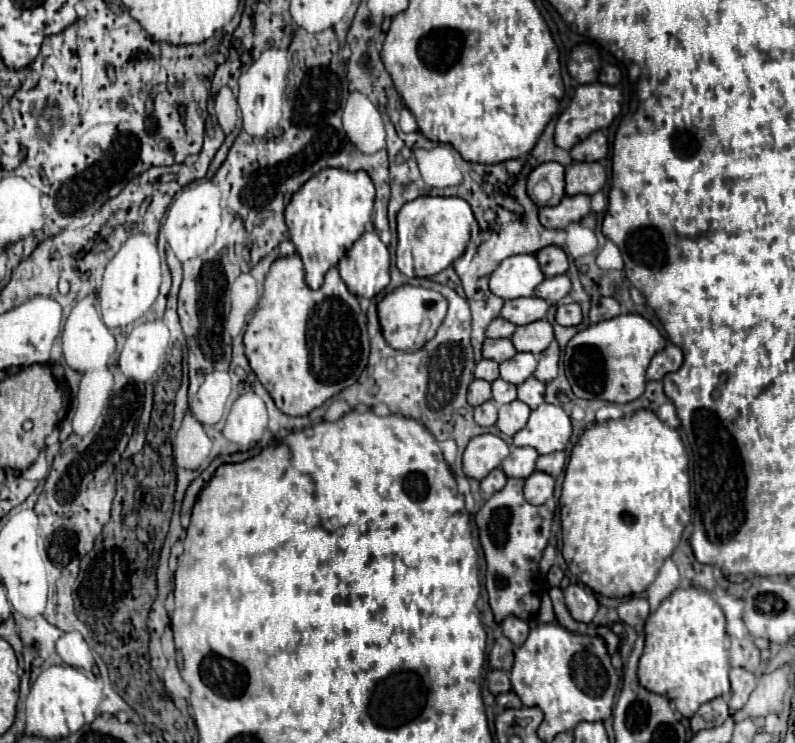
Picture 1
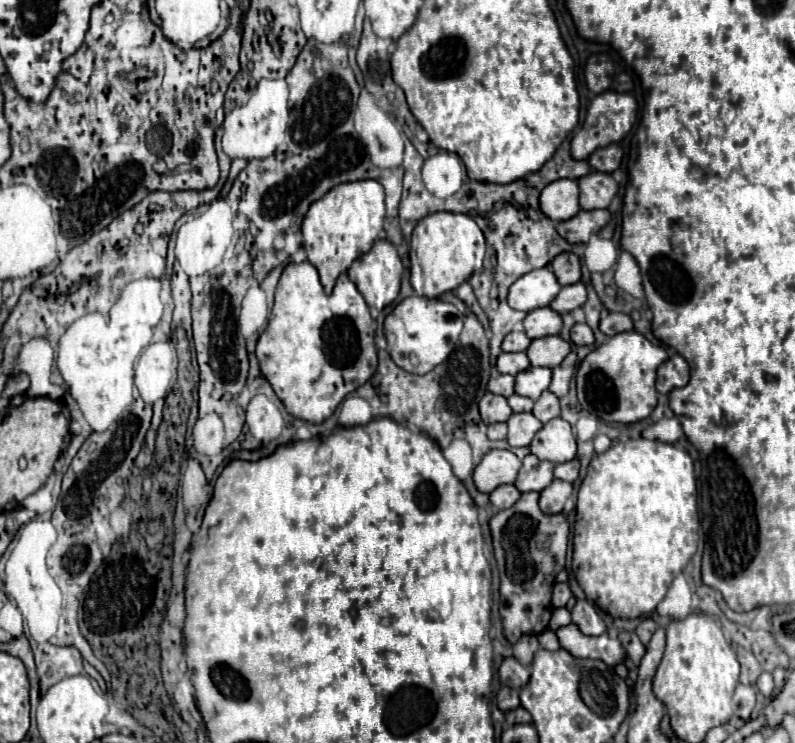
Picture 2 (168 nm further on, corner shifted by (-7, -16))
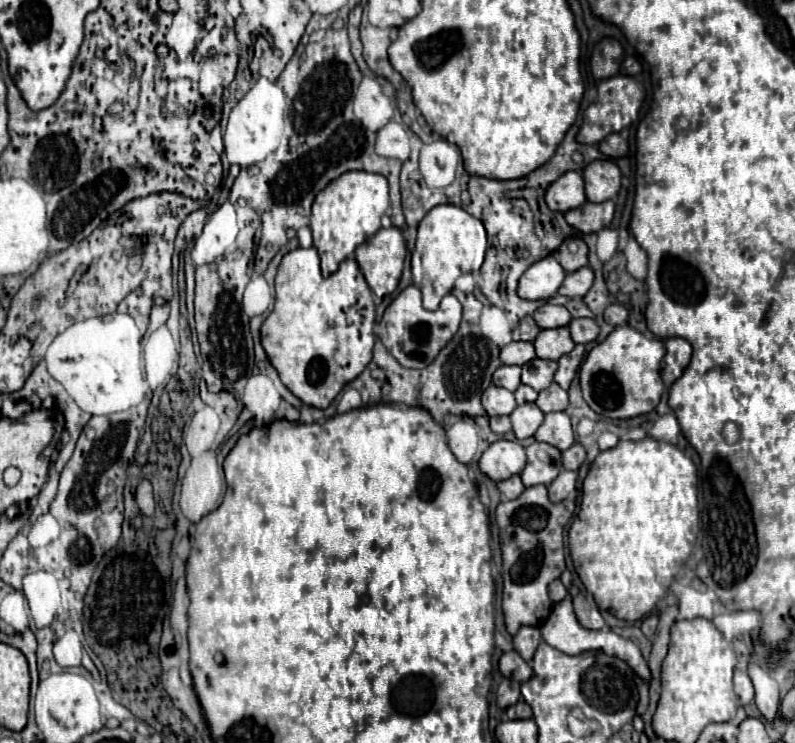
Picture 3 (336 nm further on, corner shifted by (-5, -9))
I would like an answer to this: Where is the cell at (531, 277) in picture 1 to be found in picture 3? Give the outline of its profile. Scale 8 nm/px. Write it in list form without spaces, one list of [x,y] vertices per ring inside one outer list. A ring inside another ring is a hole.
[[[554,255],[536,261],[518,281],[518,295],[530,301],[544,301],[552,297],[562,285],[566,273]]]

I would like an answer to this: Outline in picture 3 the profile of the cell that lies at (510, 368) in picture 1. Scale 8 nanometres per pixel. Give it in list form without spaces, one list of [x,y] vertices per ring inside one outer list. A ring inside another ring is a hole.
[[[544,359],[528,361],[526,365],[522,365],[522,383],[530,385],[534,391],[542,391],[552,383],[556,369],[558,369],[556,361]]]

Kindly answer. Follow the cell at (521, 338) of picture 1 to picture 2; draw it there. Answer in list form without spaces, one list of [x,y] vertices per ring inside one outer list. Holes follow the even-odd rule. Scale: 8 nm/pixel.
[[[544,336],[532,340],[532,344],[526,350],[532,366],[546,366],[546,368],[556,368],[570,352],[572,352],[570,344],[560,336]]]

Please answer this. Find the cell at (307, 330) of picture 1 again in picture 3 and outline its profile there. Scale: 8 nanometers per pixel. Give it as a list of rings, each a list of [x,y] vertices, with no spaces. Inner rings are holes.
[[[314,247],[294,249],[284,255],[276,275],[276,305],[274,311],[262,323],[260,339],[270,363],[280,375],[280,381],[304,405],[326,409],[344,389],[344,385],[348,385],[366,369],[366,365],[372,361],[372,347],[374,347],[372,327],[374,327],[372,291],[366,285],[354,257],[342,261],[338,271],[332,273],[328,279],[324,279],[320,273],[320,257]]]

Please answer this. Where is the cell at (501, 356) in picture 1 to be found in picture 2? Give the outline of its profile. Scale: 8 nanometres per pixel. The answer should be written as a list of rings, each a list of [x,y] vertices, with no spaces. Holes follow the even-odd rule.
[[[502,352],[502,354],[498,356],[498,362],[496,362],[498,372],[502,372],[502,374],[512,374],[512,376],[516,376],[516,374],[522,372],[522,370],[526,370],[528,366],[530,366],[530,360],[528,360],[528,356],[526,356],[524,352],[516,352],[516,354],[506,354],[506,352]]]

